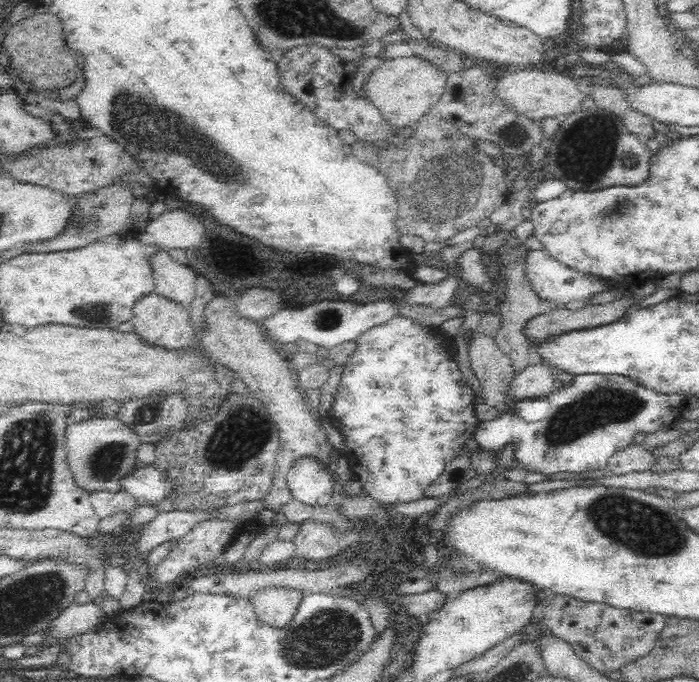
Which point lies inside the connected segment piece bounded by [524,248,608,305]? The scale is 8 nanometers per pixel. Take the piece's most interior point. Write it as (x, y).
(552, 280)

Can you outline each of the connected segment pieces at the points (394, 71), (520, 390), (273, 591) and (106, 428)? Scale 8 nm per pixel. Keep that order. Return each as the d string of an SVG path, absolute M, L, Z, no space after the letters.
M415 54L409 58L385 60L379 69L369 75L365 90L367 97L380 109L389 124L403 133L418 118L432 114L436 100L444 92L447 78L448 74L442 69Z
M533 361L525 371L515 375L510 385L511 396L515 401L546 398L556 391L555 373L548 365Z
M287 586L256 588L249 597L256 617L272 627L284 627L296 612L304 596L301 591Z
M121 413L115 417L102 416L88 419L88 422L75 422L67 432L68 460L76 475L76 483L88 493L121 491L120 480L138 465L136 448L142 442L136 430L121 420Z

